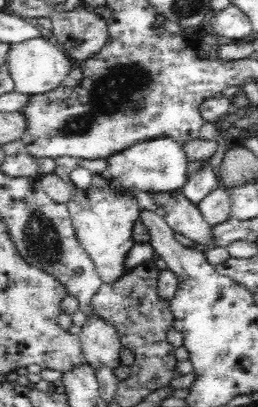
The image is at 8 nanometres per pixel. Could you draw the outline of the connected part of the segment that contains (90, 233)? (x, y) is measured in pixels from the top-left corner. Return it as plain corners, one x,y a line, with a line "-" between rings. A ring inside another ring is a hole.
58,157
55,160
55,173
71,190
71,198
66,204
79,245
95,265
103,283
114,283
116,279
127,274
126,258
128,252
137,244
133,238
133,229
143,209
135,198
112,187
103,174
94,174
88,189
75,187
70,180
70,172
78,166
78,157

